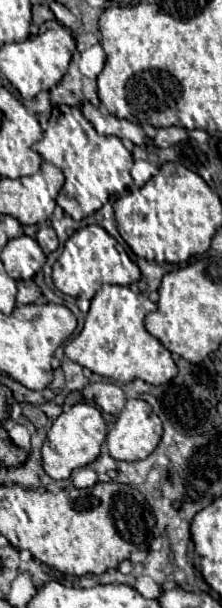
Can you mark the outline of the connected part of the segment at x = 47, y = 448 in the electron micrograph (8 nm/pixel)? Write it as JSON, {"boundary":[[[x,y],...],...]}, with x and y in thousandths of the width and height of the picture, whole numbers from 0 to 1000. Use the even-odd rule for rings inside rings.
{"boundary":[[[396,663],[333,666],[315,676],[279,679],[216,709],[216,722],[189,732],[198,775],[234,788],[306,788],[342,768],[378,768],[450,748],[468,722],[477,722],[477,696],[459,689],[459,679]]]}

